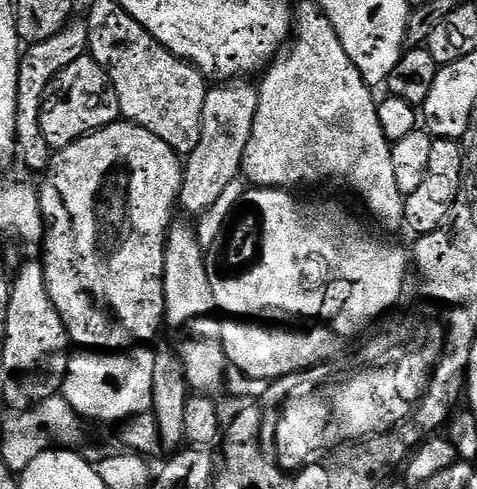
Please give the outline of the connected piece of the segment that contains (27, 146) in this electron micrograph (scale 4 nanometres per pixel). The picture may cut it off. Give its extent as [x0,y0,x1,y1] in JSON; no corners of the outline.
[17,20,87,171]

